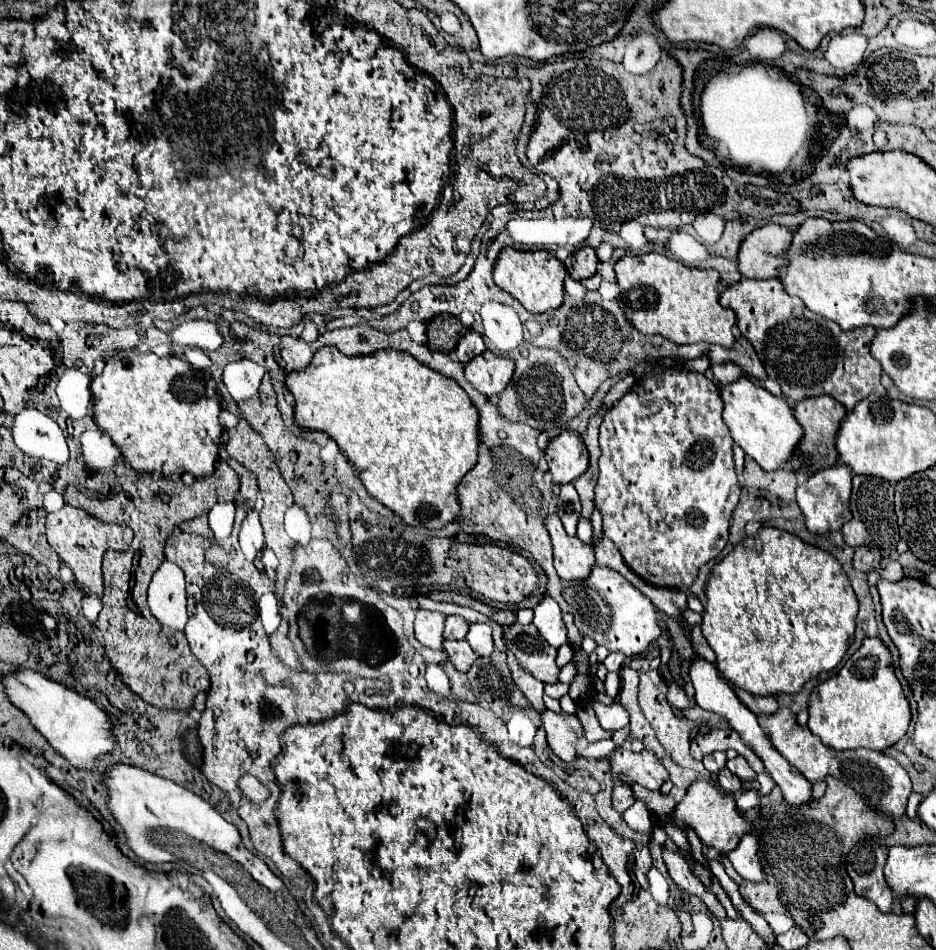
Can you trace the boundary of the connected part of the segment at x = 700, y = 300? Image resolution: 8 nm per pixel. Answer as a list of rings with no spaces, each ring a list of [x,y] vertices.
[[[645,253],[645,255],[623,255],[615,263],[615,273],[617,273],[617,283],[621,287],[619,295],[619,305],[623,307],[627,319],[645,335],[663,335],[671,339],[677,345],[685,343],[717,343],[725,349],[731,349],[735,343],[733,335],[733,325],[737,321],[735,313],[727,307],[719,305],[719,273],[717,271],[707,271],[707,269],[695,269],[681,265],[679,261],[673,261],[665,255],[659,253]]]

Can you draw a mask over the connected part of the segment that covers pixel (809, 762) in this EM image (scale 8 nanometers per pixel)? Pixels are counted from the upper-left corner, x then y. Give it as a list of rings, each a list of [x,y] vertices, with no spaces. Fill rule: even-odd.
[[[779,707],[773,715],[757,715],[757,721],[761,729],[771,739],[771,745],[811,783],[825,779],[825,775],[833,775],[845,783],[849,783],[857,793],[865,795],[869,803],[877,809],[881,809],[885,815],[889,815],[893,821],[901,819],[905,815],[907,797],[911,793],[911,779],[907,771],[889,755],[869,751],[869,749],[855,749],[855,751],[837,751],[821,743],[817,735],[811,735],[807,727],[801,727],[797,723],[795,713],[791,713],[787,707]]]

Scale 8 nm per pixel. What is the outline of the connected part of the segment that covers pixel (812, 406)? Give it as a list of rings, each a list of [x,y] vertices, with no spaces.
[[[827,395],[799,401],[795,405],[795,417],[801,423],[805,435],[803,435],[803,439],[801,439],[795,455],[789,459],[789,463],[785,467],[791,469],[791,471],[795,471],[795,473],[813,475],[813,473],[817,473],[821,469],[827,469],[831,465],[837,465],[835,433],[839,431],[839,421],[843,421],[845,415],[847,415],[847,411],[843,409],[843,405],[839,405],[833,397],[827,397]]]

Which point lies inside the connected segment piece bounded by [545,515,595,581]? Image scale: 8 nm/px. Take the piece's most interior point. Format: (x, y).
(574, 560)

